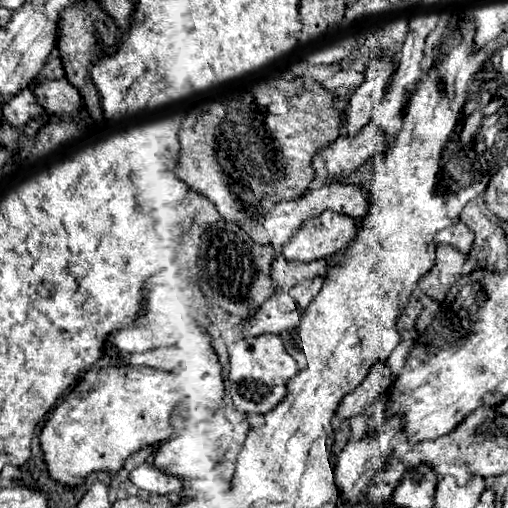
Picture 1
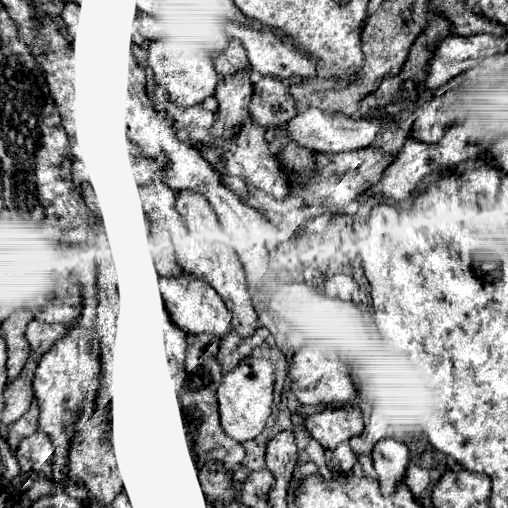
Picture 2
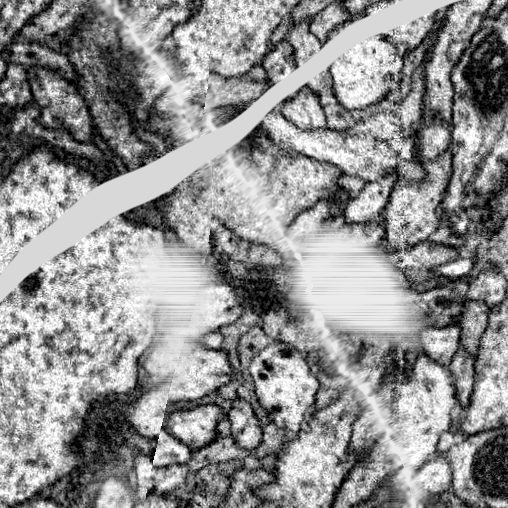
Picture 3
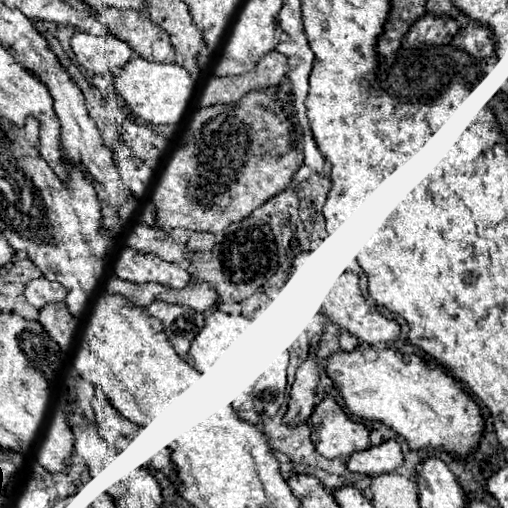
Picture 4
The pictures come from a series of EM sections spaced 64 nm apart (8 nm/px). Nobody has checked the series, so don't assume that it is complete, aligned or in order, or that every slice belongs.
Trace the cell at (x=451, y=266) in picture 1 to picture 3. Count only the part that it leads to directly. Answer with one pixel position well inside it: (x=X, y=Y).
(x=475, y=322)

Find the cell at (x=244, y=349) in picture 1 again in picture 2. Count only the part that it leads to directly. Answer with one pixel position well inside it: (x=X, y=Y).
(x=244, y=397)

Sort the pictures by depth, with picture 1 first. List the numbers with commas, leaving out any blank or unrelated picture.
1, 4, 3, 2

